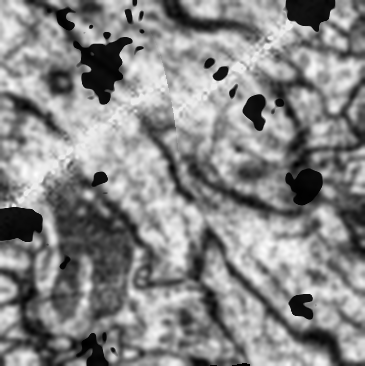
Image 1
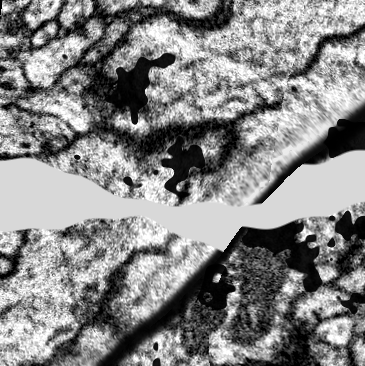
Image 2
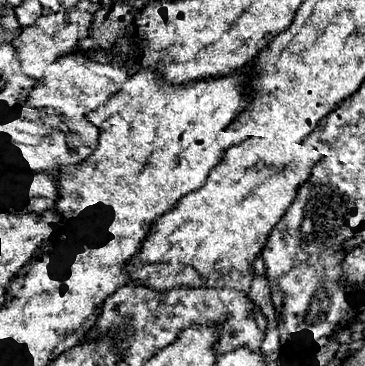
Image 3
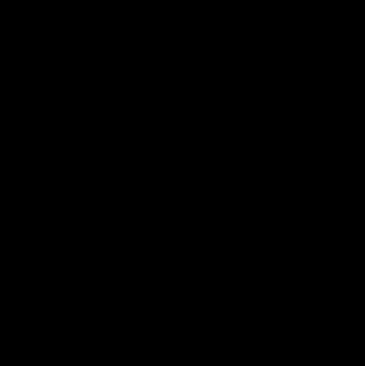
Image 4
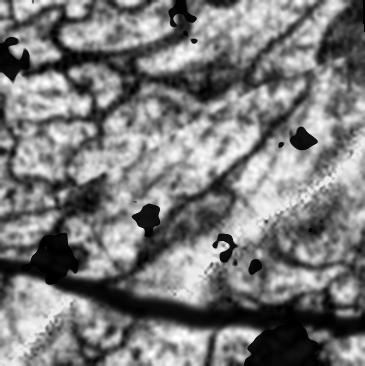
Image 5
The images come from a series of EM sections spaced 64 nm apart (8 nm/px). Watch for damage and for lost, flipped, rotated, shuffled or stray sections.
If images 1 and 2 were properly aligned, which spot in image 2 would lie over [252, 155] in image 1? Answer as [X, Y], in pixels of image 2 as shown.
[111, 137]

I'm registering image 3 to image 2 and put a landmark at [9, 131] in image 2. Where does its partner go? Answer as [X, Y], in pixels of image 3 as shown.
[29, 139]

